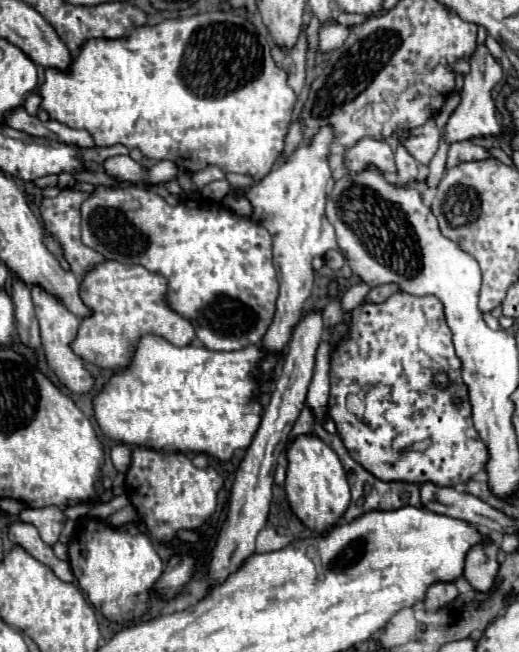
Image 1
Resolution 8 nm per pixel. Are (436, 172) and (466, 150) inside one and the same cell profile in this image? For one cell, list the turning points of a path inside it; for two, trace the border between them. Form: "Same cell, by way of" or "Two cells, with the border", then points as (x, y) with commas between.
Two cells, with the border (447, 170), (446, 161), (450, 144)

